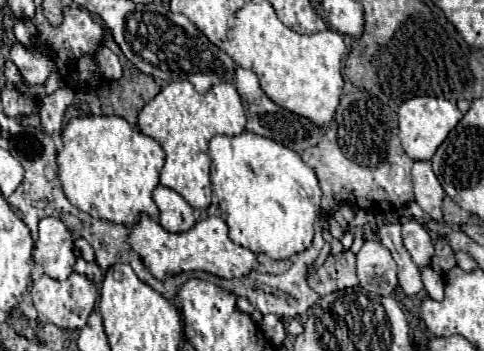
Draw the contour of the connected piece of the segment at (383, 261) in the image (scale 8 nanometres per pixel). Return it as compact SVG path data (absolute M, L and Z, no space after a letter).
M379 240L365 242L357 252L357 278L361 288L371 294L391 296L395 292L397 264Z

